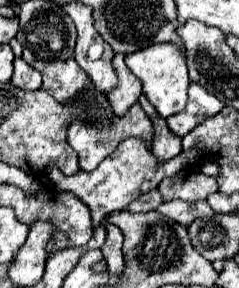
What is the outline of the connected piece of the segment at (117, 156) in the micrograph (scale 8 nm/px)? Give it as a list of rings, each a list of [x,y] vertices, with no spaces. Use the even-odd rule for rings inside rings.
[[[131,137],[131,139],[125,139],[123,143],[119,143],[119,147],[95,171],[89,171],[89,173],[79,171],[75,175],[65,175],[57,167],[49,165],[47,167],[47,177],[59,191],[71,191],[71,193],[79,195],[79,199],[85,205],[89,205],[89,209],[91,209],[93,225],[99,227],[107,213],[127,209],[127,205],[131,201],[135,201],[139,195],[155,189],[159,185],[159,181],[163,181],[165,177],[173,177],[175,173],[187,169],[199,157],[201,157],[201,147],[193,147],[189,151],[179,153],[171,161],[161,161],[159,163],[159,159],[155,159],[155,155],[151,153],[151,149],[147,147],[147,143],[143,139]]]

